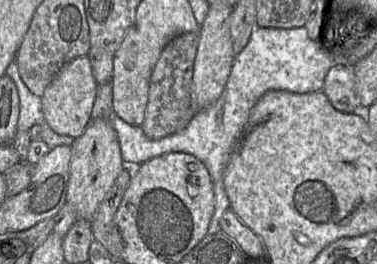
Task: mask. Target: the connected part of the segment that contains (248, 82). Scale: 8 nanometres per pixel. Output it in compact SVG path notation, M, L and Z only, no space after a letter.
M255 26L245 48L235 56L222 94L212 105L200 110L182 131L158 140L149 139L140 126L133 126L115 112L109 122L117 133L124 163L142 164L155 157L182 152L191 154L207 168L215 195L215 208L208 227L208 234L221 231L219 221L230 202L224 187L224 172L232 153L237 149L247 124L251 109L268 91L281 90L291 93L322 91L329 69L338 60L338 49L331 39L310 39L307 29L272 28Z

